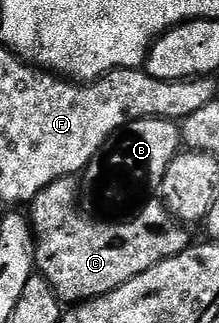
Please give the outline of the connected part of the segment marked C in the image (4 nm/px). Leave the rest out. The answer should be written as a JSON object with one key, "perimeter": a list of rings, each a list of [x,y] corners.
{"perimeter":[[[62,176],[38,192],[29,205],[38,275],[55,287],[64,305],[74,306],[109,294],[117,286],[125,286],[129,278],[137,278],[137,274],[157,266],[157,262],[181,254],[193,243],[193,237],[187,233],[190,231],[162,202],[142,205],[143,213],[128,224],[106,224],[79,209],[79,196],[80,181],[75,176]]]}

